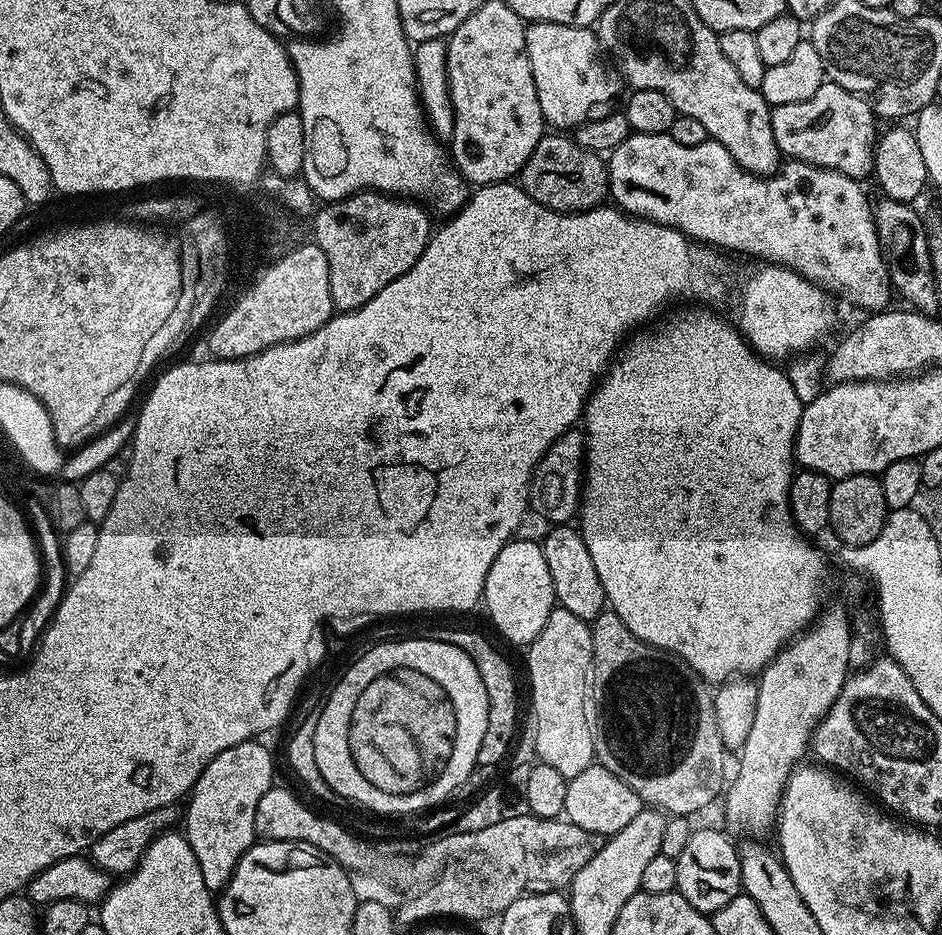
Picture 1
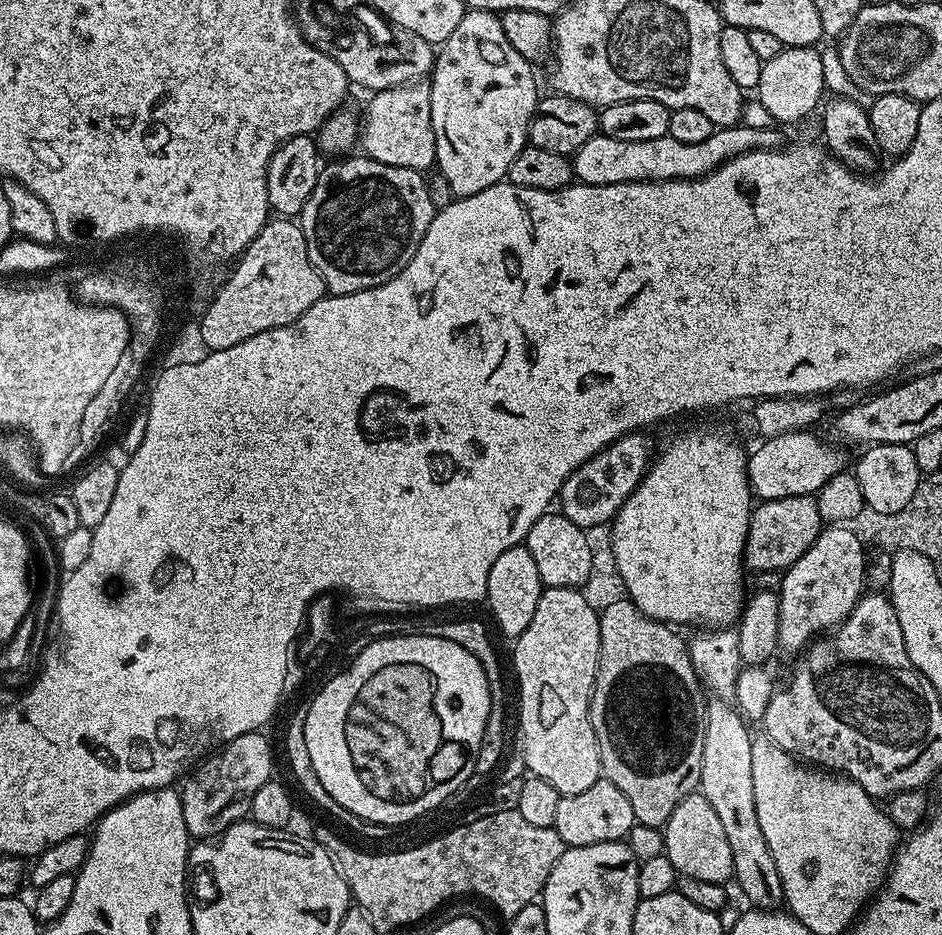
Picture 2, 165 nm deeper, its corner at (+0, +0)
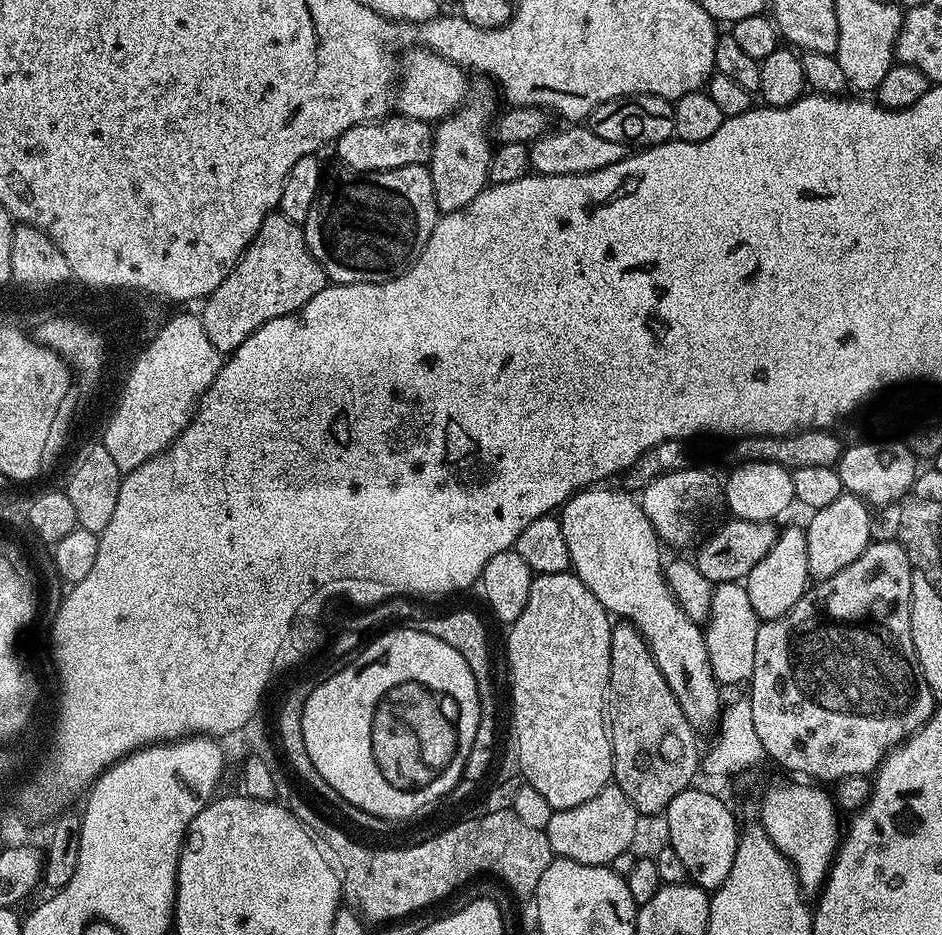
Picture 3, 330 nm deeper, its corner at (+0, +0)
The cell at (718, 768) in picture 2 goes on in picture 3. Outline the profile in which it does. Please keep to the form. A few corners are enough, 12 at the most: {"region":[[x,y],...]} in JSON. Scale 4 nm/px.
{"region":[[593,486],[559,513],[571,571],[634,625],[693,728],[722,688],[705,629],[671,592],[631,491]]}

